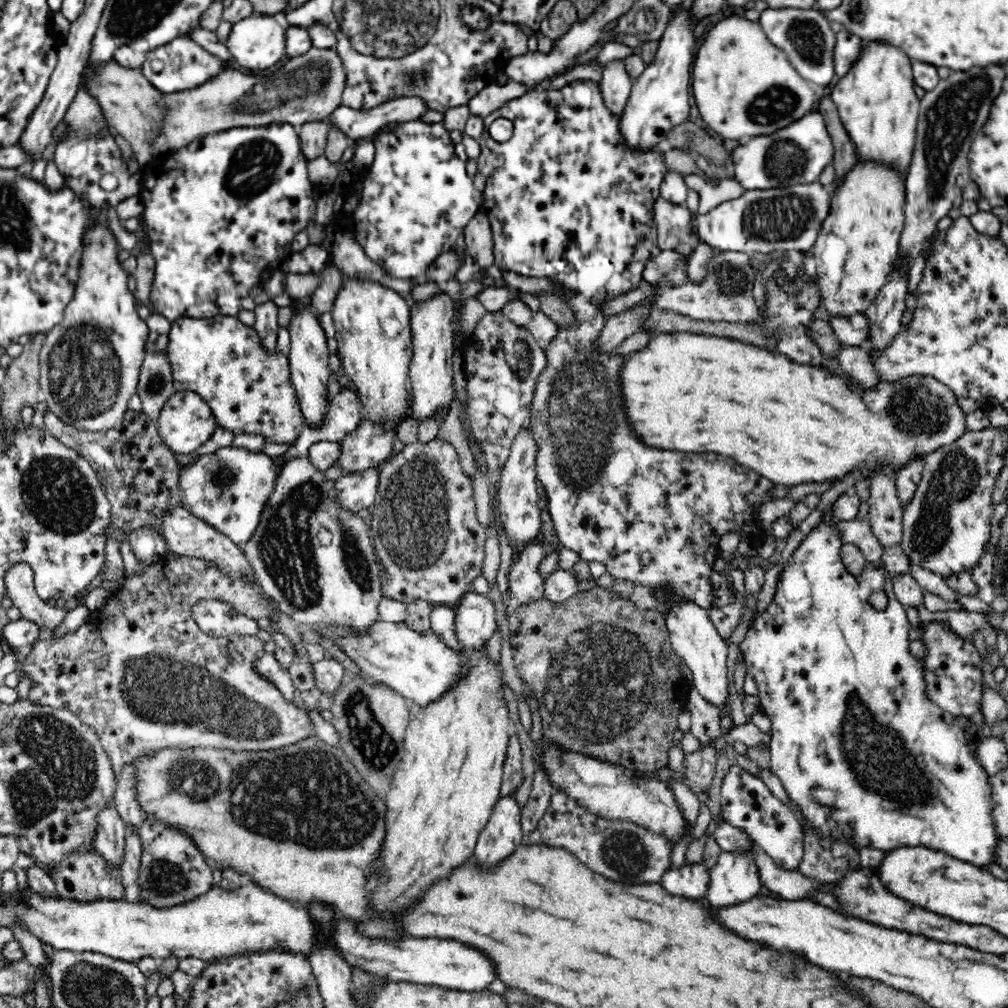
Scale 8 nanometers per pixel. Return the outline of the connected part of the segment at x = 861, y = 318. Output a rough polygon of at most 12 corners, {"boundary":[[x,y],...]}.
{"boundary":[[865,314],[827,316],[843,344],[862,347],[870,338]]}

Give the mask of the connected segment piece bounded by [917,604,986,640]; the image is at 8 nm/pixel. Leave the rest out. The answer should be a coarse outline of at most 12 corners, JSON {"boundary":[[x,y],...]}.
{"boundary":[[964,609],[930,612],[917,610],[920,626],[948,622],[962,639],[973,640],[986,628],[980,613]]}

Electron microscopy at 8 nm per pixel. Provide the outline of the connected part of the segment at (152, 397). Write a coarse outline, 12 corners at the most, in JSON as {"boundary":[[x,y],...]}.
{"boundary":[[166,351],[146,352],[140,410],[157,419],[175,392]]}

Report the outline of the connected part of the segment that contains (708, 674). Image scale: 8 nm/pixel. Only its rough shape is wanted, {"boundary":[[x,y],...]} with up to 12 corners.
{"boundary":[[673,601],[665,624],[692,686],[724,710],[728,646],[708,609]]}

